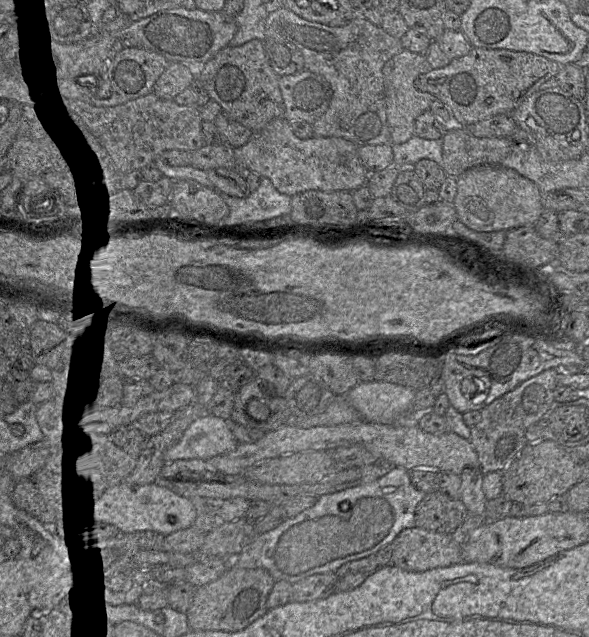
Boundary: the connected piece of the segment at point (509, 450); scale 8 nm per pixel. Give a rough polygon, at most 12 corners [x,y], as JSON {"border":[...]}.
{"border":[[545,370],[480,410],[470,442],[483,474],[503,472],[555,406]]}

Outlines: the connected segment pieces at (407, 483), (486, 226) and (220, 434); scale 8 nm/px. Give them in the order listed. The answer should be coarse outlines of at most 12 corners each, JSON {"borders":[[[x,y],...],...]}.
{"borders":[[[410,471],[321,495],[230,566],[294,584],[375,555],[425,496]],[[513,169],[457,177],[457,219],[477,232],[533,226],[543,194]],[[205,412],[164,461],[208,460],[238,444],[229,421]]]}

